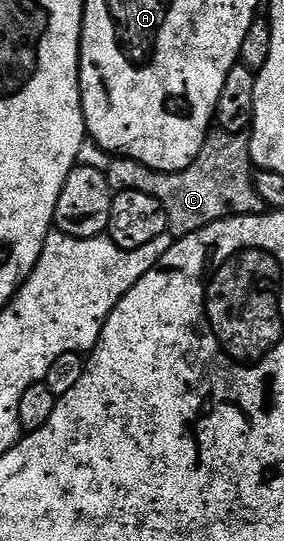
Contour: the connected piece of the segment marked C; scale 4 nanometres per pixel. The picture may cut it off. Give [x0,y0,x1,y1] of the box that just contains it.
[106,130,265,237]

